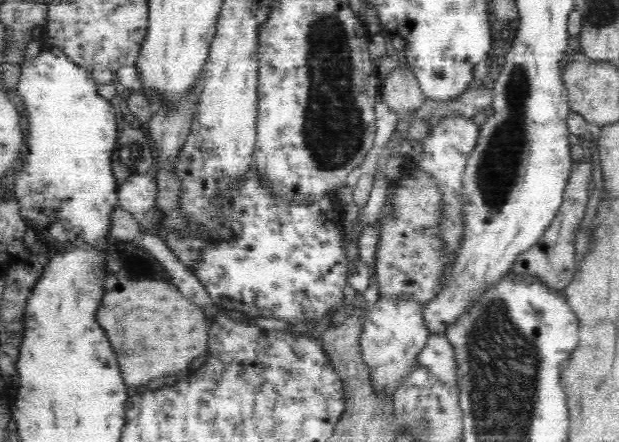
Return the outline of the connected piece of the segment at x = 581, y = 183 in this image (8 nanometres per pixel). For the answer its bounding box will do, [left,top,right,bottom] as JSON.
[513,140,592,289]

